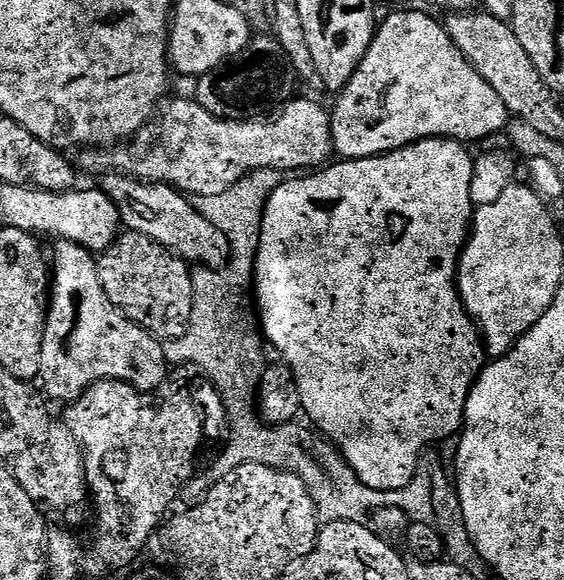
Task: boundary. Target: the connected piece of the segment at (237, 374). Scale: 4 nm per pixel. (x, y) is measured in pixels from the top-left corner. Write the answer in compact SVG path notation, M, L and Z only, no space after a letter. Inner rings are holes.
M259 168L248 172L234 186L222 194L195 197L198 214L206 218L226 236L232 253L225 264L218 268L196 266L192 274L192 313L186 334L177 340L164 344L164 356L172 366L195 366L208 375L210 383L216 387L224 412L228 415L228 445L224 453L205 472L197 471L192 479L180 489L179 499L185 505L199 504L208 491L226 474L238 470L243 464L261 464L294 472L300 476L312 501L318 505L318 512L325 521L358 520L367 521L368 512L379 510L399 510L416 518L420 503L425 503L431 494L428 478L417 478L402 490L379 492L357 480L352 467L343 460L339 451L331 450L321 460L316 460L304 445L304 436L296 429L295 423L267 424L258 411L258 389L266 367L264 348L266 341L254 311L254 285L256 283L256 255L260 245L262 218L270 194L278 190L282 174L276 168ZM253 308L253 312L252 312ZM412 515L412 516L411 516Z

